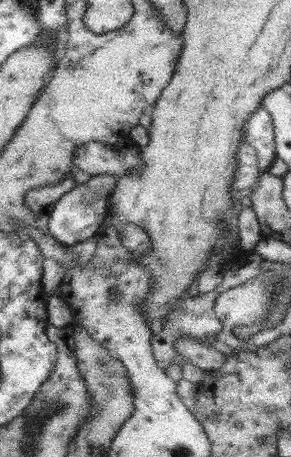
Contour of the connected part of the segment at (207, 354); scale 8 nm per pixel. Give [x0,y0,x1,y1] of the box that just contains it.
[175,337,226,371]

